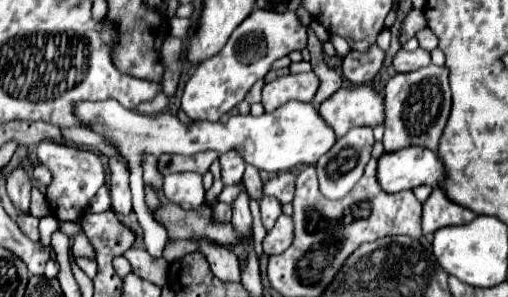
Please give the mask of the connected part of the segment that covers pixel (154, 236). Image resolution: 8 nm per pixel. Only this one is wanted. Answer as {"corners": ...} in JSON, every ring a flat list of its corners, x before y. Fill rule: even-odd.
{"corners":[[107,99,97,103,77,103,75,115,81,121,81,125,97,135,103,137,107,145,113,145,117,153,127,161,131,169,131,193,133,193,133,211,139,217,139,223,143,227,143,239,145,249,153,257,161,257,165,243,167,243,167,231,161,227,147,211,147,205,143,201,143,159,145,155,161,157,165,153,171,155,197,155,203,151,217,151,219,155,227,151,237,151,245,163,255,165,259,171,265,173,281,173,291,171,295,167,303,165,315,165,321,155,325,155,337,137,333,131,323,123,317,109,311,103,301,101,289,101,281,107,277,107,273,113,263,113,261,117,253,115,233,115,227,123,221,121,193,121,185,125,179,121,179,117,171,111,163,111,159,115,141,115,137,111,129,111,121,107,121,103]]}

